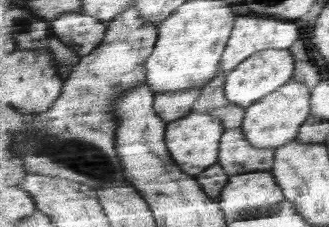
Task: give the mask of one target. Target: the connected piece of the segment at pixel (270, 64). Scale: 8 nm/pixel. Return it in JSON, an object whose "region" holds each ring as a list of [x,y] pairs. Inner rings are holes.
{"region":[[[269,49],[259,52],[258,55],[251,56],[250,59],[243,62],[235,71],[228,74],[225,88],[227,98],[231,102],[235,102],[235,104],[248,109],[255,103],[266,99],[267,96],[279,91],[279,88],[283,88],[285,84],[291,83],[295,77],[295,70],[297,70],[295,64],[295,56],[291,53],[291,49]]]}

